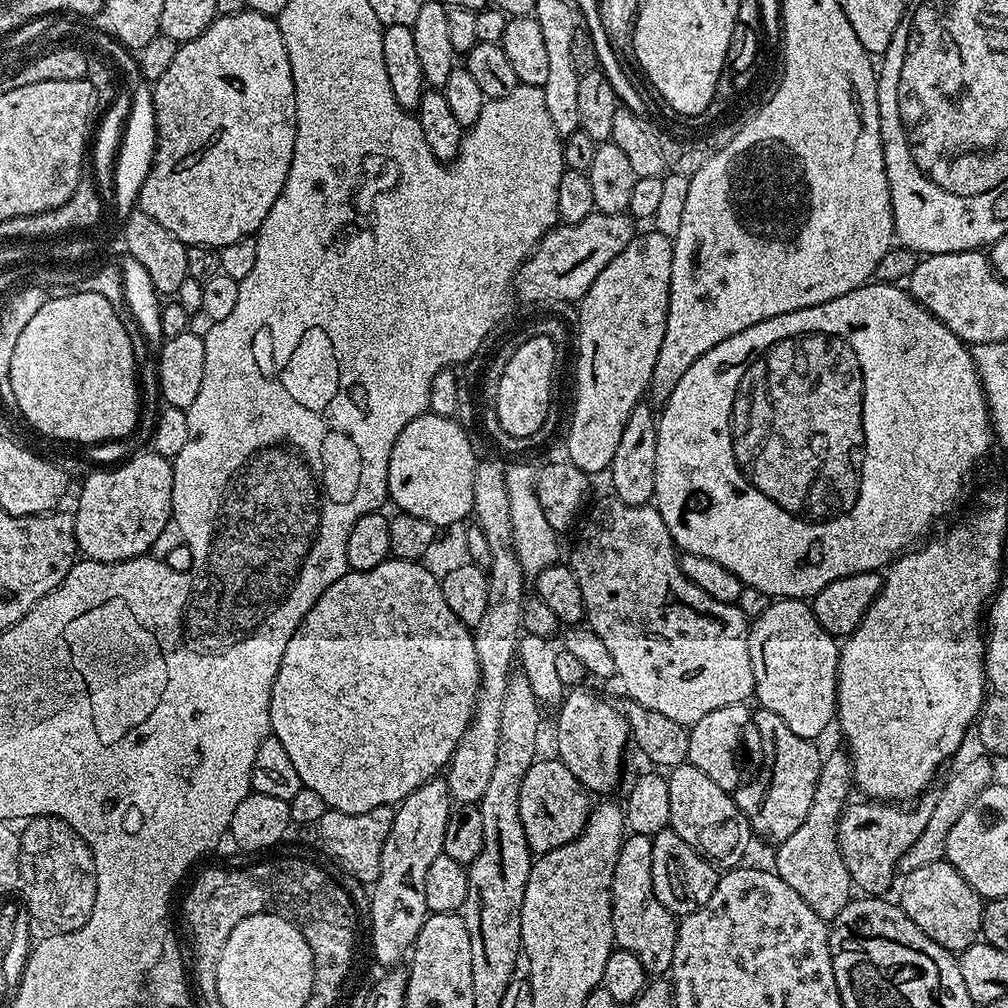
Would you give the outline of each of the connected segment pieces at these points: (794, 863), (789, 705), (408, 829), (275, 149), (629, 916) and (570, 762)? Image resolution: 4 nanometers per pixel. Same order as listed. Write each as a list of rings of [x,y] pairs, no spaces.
[[[847,751],[832,752],[823,757],[820,766],[818,786],[814,790],[814,802],[810,806],[810,814],[802,821],[802,826],[790,834],[775,849],[777,876],[790,886],[790,890],[798,893],[798,898],[818,914],[825,922],[830,922],[853,899],[854,885],[850,878],[850,870],[846,870],[846,862],[842,862],[842,850],[838,846],[836,827],[838,818],[844,811],[845,801],[849,799],[848,791],[853,791],[852,762]]]
[[[776,598],[748,629],[750,666],[754,670],[759,707],[774,710],[794,734],[815,741],[836,714],[836,675],[841,645],[814,618],[811,603],[800,598]]]
[[[437,778],[418,786],[396,808],[394,826],[386,834],[386,846],[382,846],[382,870],[378,870],[378,879],[370,888],[372,952],[378,963],[388,964],[384,966],[396,966],[403,956],[405,959],[430,914],[426,906],[426,873],[434,858],[443,853],[446,822],[453,807],[447,779]]]
[[[251,10],[229,16],[217,16],[205,32],[198,34],[198,38],[180,45],[178,54],[173,64],[166,70],[166,74],[162,74],[162,78],[154,82],[152,105],[156,111],[156,153],[152,155],[152,165],[146,174],[146,182],[142,182],[138,201],[139,211],[150,214],[154,222],[162,222],[162,226],[166,226],[170,234],[174,234],[187,245],[205,244],[207,248],[222,249],[230,242],[238,242],[238,238],[259,232],[266,214],[270,214],[270,206],[274,206],[274,198],[282,194],[282,186],[288,177],[294,154],[296,137],[296,91],[290,70],[290,58],[286,42],[282,42],[279,23],[271,16],[264,16]]]
[[[629,835],[620,846],[612,879],[612,938],[616,948],[630,950],[642,962],[649,977],[671,973],[677,917],[654,894],[652,885],[652,837]]]
[[[581,686],[565,695],[556,713],[555,755],[589,793],[614,791],[620,784],[624,751],[630,748],[630,733],[623,711],[595,696],[588,686]]]

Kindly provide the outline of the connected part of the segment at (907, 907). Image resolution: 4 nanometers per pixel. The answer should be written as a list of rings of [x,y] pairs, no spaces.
[[[947,859],[930,862],[930,866],[918,866],[918,870],[907,873],[903,879],[898,903],[922,934],[934,938],[938,946],[953,954],[966,951],[978,940],[985,901]]]

